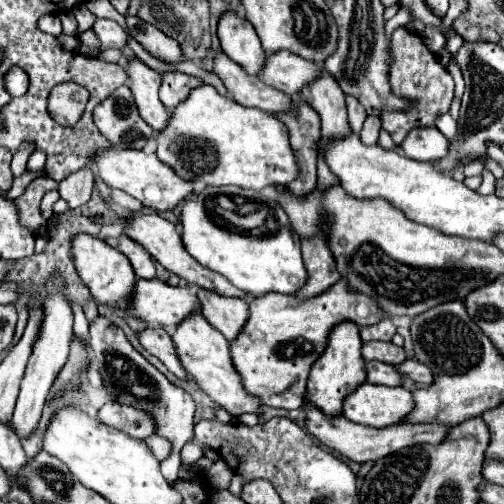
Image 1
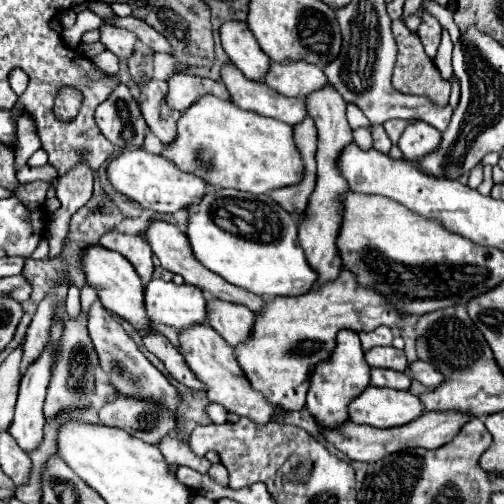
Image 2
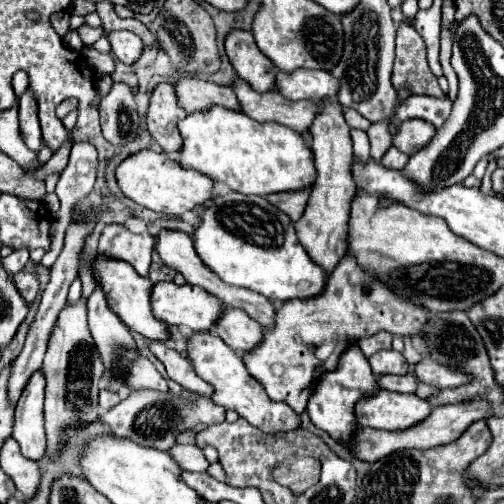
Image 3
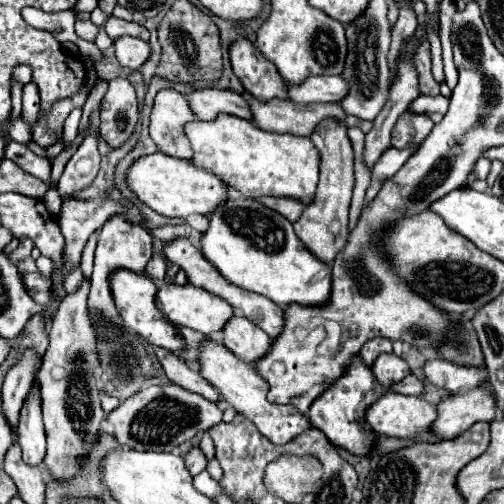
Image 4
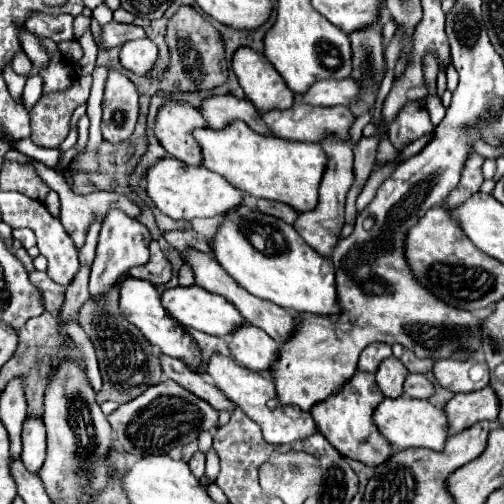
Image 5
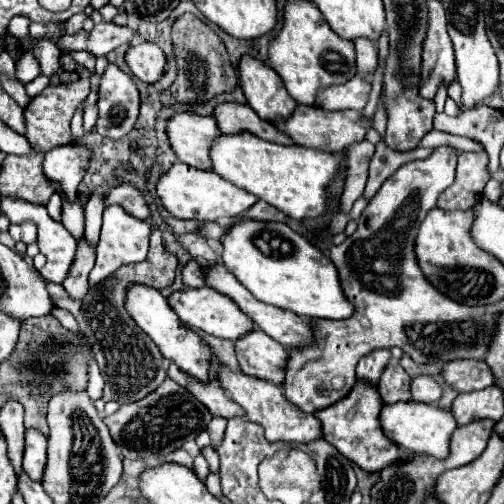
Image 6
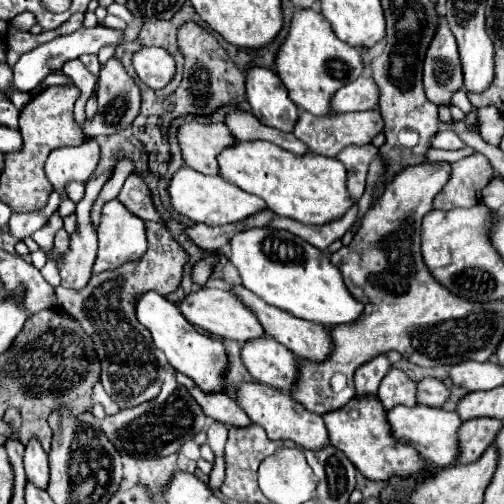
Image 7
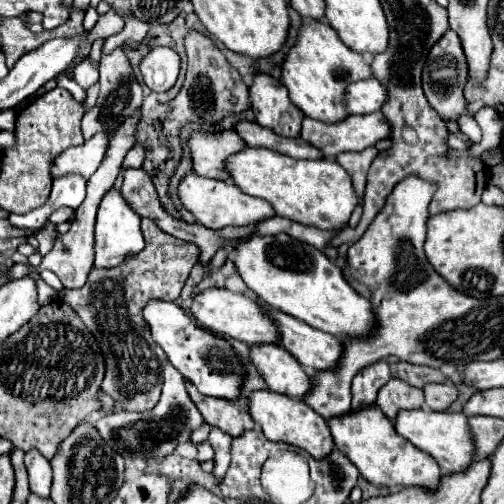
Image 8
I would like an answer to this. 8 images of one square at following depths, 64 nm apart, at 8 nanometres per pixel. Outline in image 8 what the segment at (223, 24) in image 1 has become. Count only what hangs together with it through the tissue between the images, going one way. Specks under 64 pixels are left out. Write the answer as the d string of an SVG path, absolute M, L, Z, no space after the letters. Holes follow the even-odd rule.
M256 74L250 86L250 106L256 122L280 136L298 136L304 114L290 102L288 90L270 74Z

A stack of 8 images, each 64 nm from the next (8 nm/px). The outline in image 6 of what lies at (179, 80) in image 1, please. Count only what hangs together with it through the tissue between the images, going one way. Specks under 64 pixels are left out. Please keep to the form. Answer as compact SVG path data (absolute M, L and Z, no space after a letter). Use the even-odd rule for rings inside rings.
M220 102L214 112L212 118L216 120L216 126L222 134L232 134L232 132L242 132L248 130L264 140L270 142L278 142L278 144L294 144L286 134L276 132L272 122L260 120L260 116L256 116L256 112L248 106L248 104L238 104L238 102Z

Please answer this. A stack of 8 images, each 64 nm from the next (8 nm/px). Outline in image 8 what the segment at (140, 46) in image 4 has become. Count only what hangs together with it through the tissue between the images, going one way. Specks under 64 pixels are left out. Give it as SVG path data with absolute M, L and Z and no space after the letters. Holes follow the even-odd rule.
M152 48L140 60L144 84L154 92L164 92L174 86L180 72L180 56L170 48Z

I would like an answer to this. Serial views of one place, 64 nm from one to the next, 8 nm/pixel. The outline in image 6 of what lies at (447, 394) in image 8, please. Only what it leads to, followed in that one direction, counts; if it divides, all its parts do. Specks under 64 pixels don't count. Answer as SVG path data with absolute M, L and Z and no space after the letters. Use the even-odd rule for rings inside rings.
M416 376L416 378L412 378L410 392L412 392L412 400L426 402L426 404L434 404L442 396L442 388L430 376Z

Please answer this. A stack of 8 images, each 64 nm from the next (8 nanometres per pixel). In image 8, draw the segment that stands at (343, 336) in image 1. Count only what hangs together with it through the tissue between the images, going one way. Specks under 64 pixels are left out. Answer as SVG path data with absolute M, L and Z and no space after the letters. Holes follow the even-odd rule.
M376 404L372 408L360 408L360 412L348 412L348 416L334 416L328 420L334 446L350 458L360 474L374 486L426 486L434 490L440 480L440 468L432 456L418 450L408 440L400 438L392 420L380 412Z

